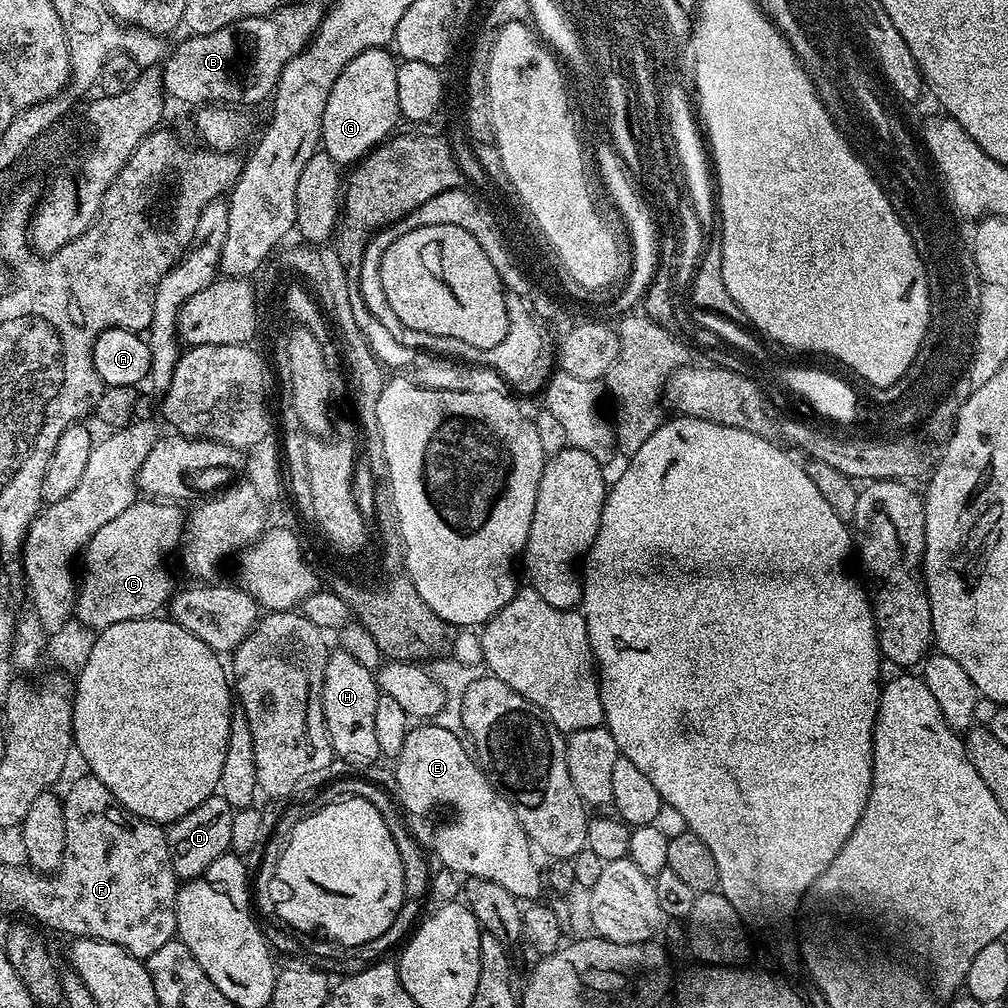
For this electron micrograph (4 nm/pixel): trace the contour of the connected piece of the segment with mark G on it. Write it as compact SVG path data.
M375 48L358 54L338 74L338 82L334 82L330 98L326 98L320 131L323 151L330 154L337 166L355 164L393 135L392 127L401 119L396 66L397 61L388 48Z

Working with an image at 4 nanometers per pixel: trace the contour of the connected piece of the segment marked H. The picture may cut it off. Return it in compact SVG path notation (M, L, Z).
M339 650L328 653L322 682L322 710L333 753L352 764L368 764L381 759L378 738L374 734L374 709L382 695L376 687L373 669L362 666L358 658Z

